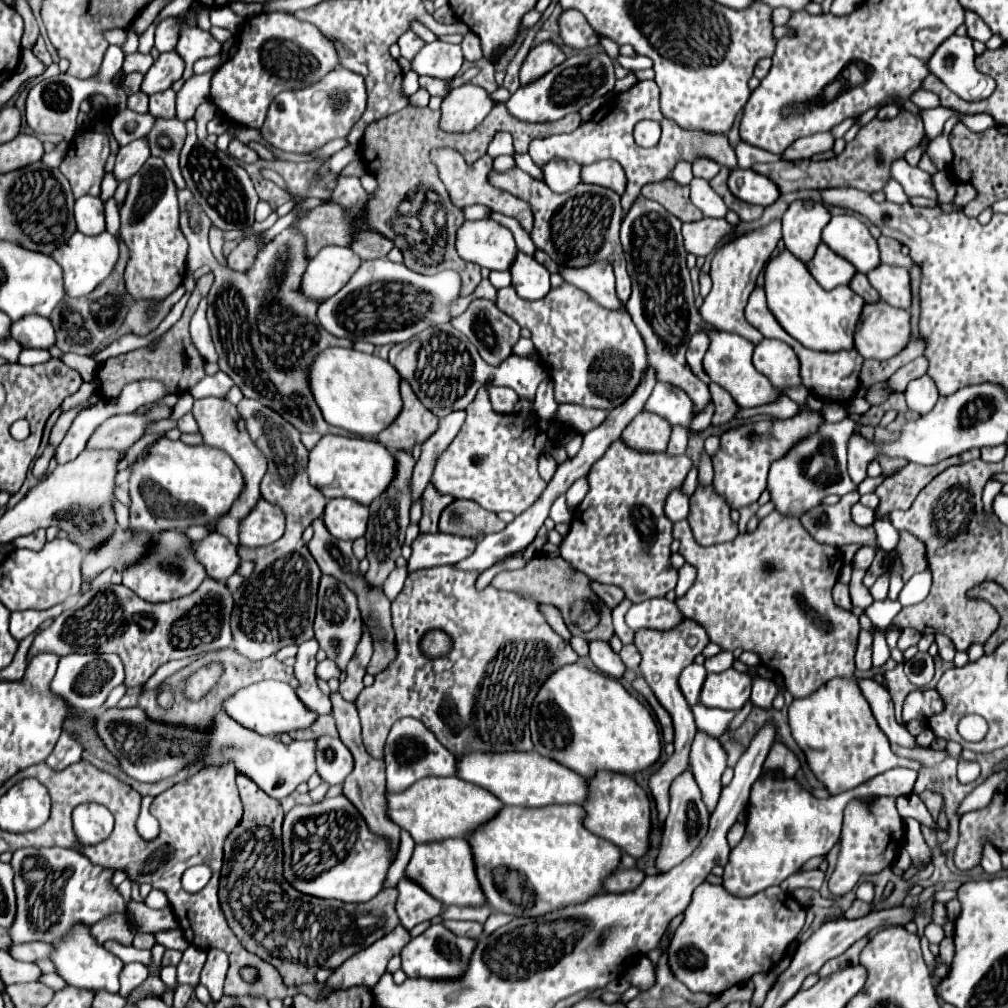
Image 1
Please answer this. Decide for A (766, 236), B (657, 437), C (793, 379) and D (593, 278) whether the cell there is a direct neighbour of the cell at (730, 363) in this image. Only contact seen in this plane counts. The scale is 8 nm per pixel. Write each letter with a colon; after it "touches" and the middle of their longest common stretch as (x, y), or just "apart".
A: touches (732, 333)
B: apart
C: touches (763, 373)
D: apart

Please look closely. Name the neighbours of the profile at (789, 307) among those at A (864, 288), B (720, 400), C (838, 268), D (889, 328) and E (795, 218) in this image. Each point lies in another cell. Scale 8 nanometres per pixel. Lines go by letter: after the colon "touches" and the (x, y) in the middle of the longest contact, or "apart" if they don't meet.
A: touches (857, 293)
B: apart
C: touches (819, 283)
D: touches (856, 326)
E: touches (795, 256)

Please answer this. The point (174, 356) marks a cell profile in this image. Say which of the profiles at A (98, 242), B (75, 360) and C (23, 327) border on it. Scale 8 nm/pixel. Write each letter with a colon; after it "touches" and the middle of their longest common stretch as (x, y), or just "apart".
A: apart
B: touches (97, 378)
C: apart

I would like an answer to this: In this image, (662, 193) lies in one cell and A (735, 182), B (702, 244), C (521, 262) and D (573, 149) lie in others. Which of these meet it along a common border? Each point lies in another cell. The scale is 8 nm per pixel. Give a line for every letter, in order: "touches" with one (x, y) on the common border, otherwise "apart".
A: apart
B: touches (694, 221)
C: apart
D: touches (653, 181)

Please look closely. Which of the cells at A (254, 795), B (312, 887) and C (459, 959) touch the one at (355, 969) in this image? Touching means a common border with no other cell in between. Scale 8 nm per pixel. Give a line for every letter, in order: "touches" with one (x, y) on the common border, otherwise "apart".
A: touches (367, 946)
B: apart
C: touches (403, 946)

